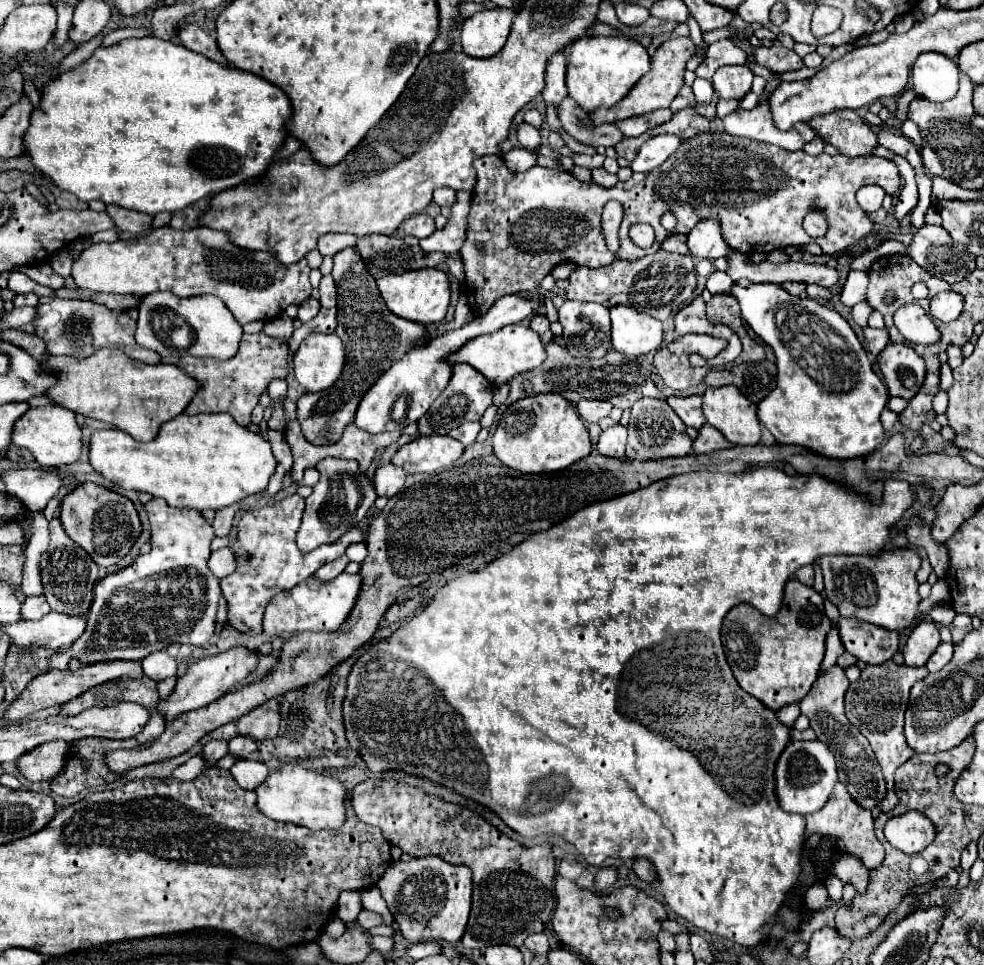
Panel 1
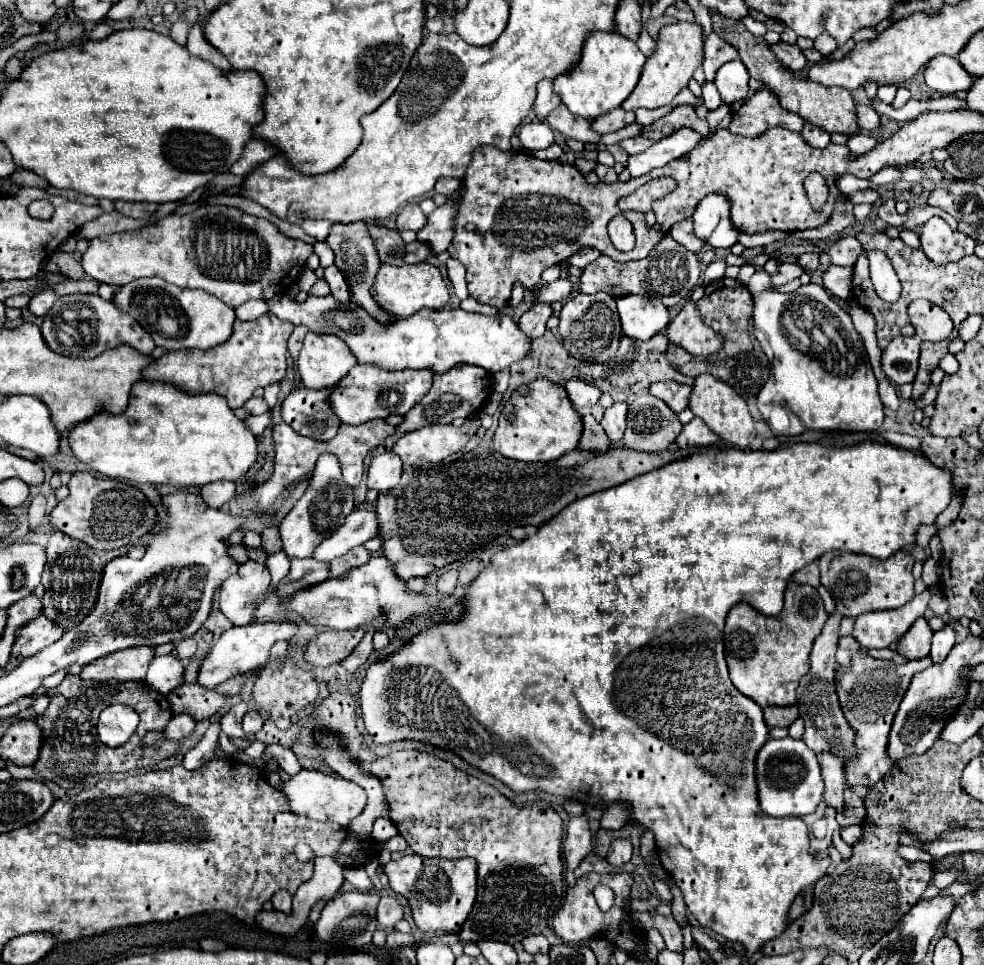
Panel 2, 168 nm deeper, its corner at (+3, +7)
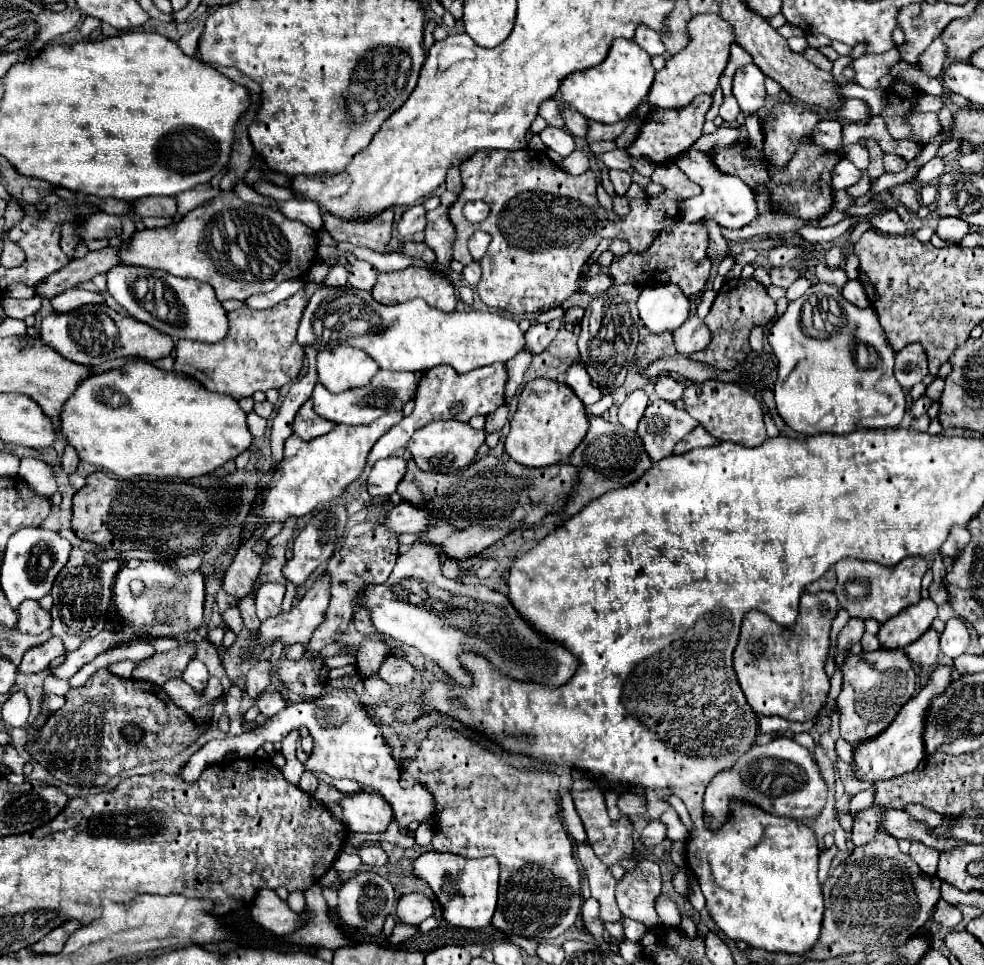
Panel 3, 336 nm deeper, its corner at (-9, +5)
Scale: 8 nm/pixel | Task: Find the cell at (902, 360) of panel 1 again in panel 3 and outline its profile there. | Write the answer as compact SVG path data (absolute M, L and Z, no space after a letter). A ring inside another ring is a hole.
M910 343L896 353L894 375L902 389L912 389L928 375L928 359L920 343Z

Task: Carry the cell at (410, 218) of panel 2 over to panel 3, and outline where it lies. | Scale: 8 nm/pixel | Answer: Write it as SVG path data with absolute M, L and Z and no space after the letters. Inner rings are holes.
M422 205L410 207L410 209L402 215L402 219L400 219L400 223L398 223L398 231L400 231L400 235L404 235L404 237L410 237L410 235L414 235L416 231L422 231L424 227L426 227L426 209L424 209Z

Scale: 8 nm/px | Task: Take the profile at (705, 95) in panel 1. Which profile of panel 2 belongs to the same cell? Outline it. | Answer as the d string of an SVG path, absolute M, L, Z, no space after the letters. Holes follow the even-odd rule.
M714 83L702 85L702 93L704 93L704 105L706 105L706 109L712 111L712 109L718 109L722 105L720 93L718 93L718 89L716 89Z

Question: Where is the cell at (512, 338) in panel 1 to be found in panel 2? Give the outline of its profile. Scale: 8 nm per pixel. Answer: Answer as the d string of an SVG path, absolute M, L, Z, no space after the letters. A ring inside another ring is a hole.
M278 295L278 299L268 301L268 309L282 321L304 325L310 333L338 335L354 353L358 363L376 365L384 371L432 369L434 373L446 373L458 363L470 363L496 373L524 359L530 349L530 339L520 331L512 317L504 313L490 317L468 313L464 309L440 309L416 311L416 315L410 315L408 319L392 319L382 323L368 315L368 311L364 313L356 303L336 303L332 295L306 297L302 303L288 295Z

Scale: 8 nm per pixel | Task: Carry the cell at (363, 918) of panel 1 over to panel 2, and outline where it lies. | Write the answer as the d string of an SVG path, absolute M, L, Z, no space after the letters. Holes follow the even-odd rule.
M382 895L380 905L378 905L378 913L376 913L380 927L386 931L392 931L402 917L404 917L404 907L400 905L400 901L392 895Z

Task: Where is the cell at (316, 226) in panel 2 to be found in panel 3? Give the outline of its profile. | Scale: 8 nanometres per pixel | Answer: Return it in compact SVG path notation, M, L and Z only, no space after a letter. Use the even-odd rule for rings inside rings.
M290 199L290 201L282 201L280 203L282 213L288 219L296 219L300 223L304 223L306 227L310 227L312 231L320 231L324 229L324 219L322 219L322 211L314 201L304 201L304 199Z

